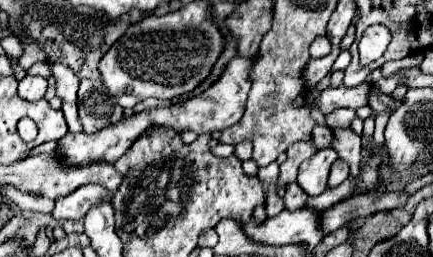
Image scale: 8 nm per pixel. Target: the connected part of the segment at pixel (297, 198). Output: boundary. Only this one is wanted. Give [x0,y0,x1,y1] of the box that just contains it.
[285,183,307,211]

